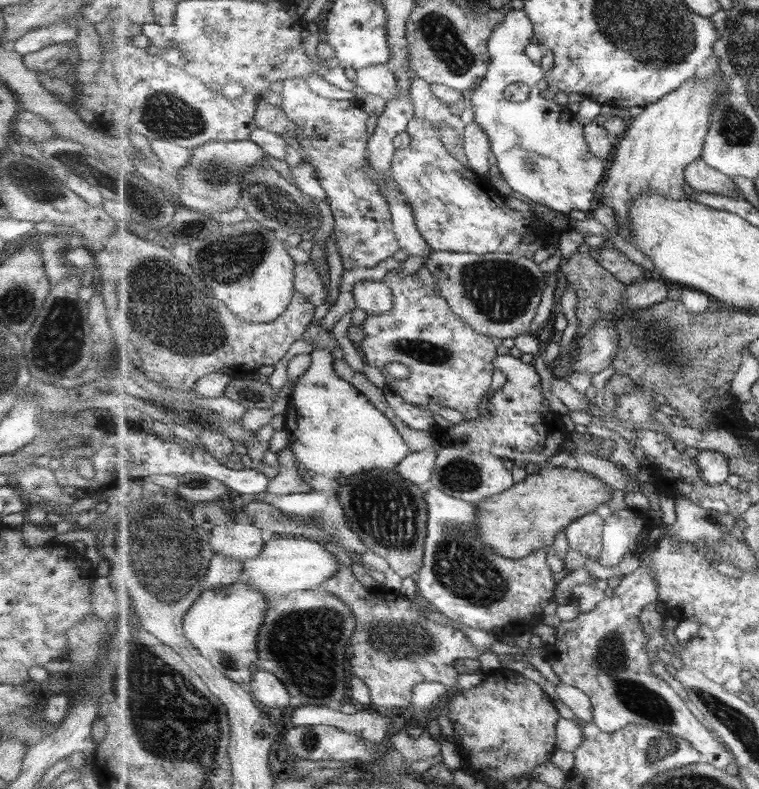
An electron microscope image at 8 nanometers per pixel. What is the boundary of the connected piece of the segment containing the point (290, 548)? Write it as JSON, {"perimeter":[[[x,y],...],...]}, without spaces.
{"perimeter":[[[272,536],[267,539],[263,552],[257,558],[243,561],[243,578],[247,584],[253,584],[259,592],[263,592],[265,600],[269,602],[269,609],[265,621],[259,629],[259,666],[263,670],[274,673],[287,688],[291,697],[301,700],[303,705],[316,705],[338,708],[345,699],[347,692],[349,672],[349,657],[351,637],[355,635],[357,620],[341,598],[327,590],[317,587],[325,580],[331,579],[337,571],[339,564],[331,552],[327,552],[321,542],[309,540],[305,537],[279,537]]]}

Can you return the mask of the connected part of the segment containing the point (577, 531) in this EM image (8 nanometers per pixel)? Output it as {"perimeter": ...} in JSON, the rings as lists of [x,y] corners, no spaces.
{"perimeter":[[[593,512],[571,523],[565,532],[570,548],[583,555],[587,554],[595,561],[599,560],[605,547],[603,544],[605,521],[602,514]]]}

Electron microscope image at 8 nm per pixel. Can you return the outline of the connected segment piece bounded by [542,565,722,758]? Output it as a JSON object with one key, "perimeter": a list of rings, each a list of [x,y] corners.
{"perimeter":[[[640,565],[632,573],[628,573],[617,587],[613,589],[613,596],[605,598],[599,607],[591,612],[580,613],[575,619],[560,621],[557,628],[557,641],[555,644],[544,644],[543,659],[548,662],[559,682],[575,686],[591,696],[593,706],[593,723],[597,724],[605,732],[617,732],[631,724],[643,724],[649,728],[659,728],[663,732],[669,732],[675,737],[687,740],[698,752],[709,756],[721,756],[721,744],[715,740],[713,730],[709,732],[708,726],[703,726],[705,721],[699,720],[689,706],[683,702],[683,698],[651,670],[651,656],[648,643],[650,636],[643,630],[643,622],[639,620],[639,614],[643,608],[651,602],[659,600],[657,579],[651,572],[651,567]]]}

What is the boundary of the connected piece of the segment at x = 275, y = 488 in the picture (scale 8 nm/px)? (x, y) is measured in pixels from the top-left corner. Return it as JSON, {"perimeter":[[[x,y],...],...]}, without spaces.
{"perimeter":[[[287,446],[278,454],[279,473],[270,478],[270,484],[266,492],[277,496],[314,492],[314,487],[310,486],[303,479],[303,475],[299,473],[297,457],[295,457],[295,452],[291,451],[291,447]]]}

